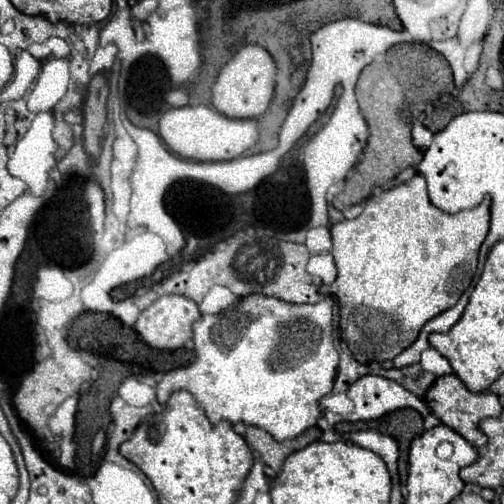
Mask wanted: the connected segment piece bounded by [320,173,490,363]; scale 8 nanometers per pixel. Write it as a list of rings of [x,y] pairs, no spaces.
[[[416,173],[408,183],[400,183],[396,187],[392,187],[392,189],[380,191],[380,193],[372,195],[370,199],[366,199],[364,209],[356,219],[344,219],[340,223],[334,223],[330,227],[330,231],[332,231],[332,241],[334,241],[332,257],[334,257],[336,267],[338,267],[338,277],[336,277],[336,281],[332,285],[322,285],[320,291],[338,299],[338,305],[340,305],[340,333],[342,333],[342,341],[346,343],[350,353],[356,355],[362,363],[372,363],[372,361],[382,363],[382,361],[388,361],[388,359],[396,357],[410,343],[414,343],[420,329],[422,329],[422,325],[426,321],[430,321],[432,315],[438,315],[438,313],[446,311],[446,309],[450,309],[460,299],[460,295],[466,291],[466,287],[470,285],[470,281],[472,281],[472,277],[476,273],[476,267],[478,267],[478,249],[480,249],[482,241],[486,239],[486,235],[490,231],[490,197],[486,195],[484,201],[474,209],[466,209],[466,211],[450,215],[450,213],[446,213],[446,211],[442,211],[442,209],[438,209],[436,205],[430,203],[428,189],[426,189],[426,179],[420,173]]]

